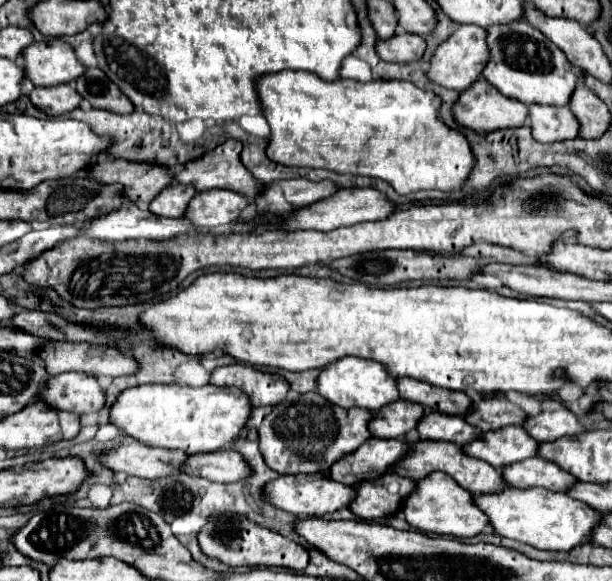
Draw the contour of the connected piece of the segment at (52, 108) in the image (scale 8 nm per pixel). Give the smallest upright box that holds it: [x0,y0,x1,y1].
[28,84,82,116]

